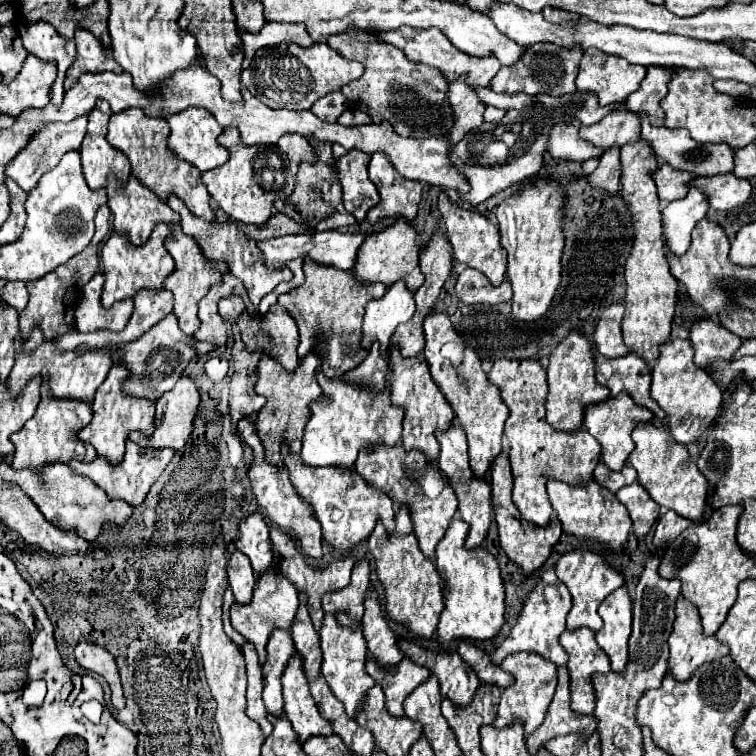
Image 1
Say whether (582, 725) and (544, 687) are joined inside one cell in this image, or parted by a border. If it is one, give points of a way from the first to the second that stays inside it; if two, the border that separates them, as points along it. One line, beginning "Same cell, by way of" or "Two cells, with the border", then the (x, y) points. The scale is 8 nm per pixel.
Two cells, with the border (526, 739), (544, 722), (557, 687), (558, 667)

